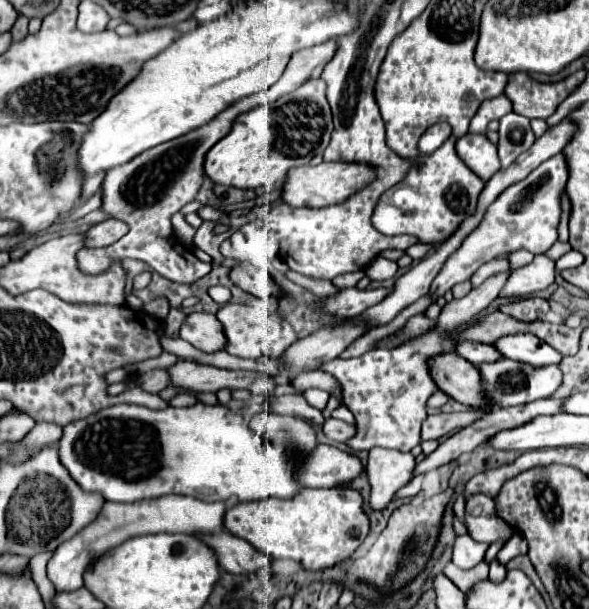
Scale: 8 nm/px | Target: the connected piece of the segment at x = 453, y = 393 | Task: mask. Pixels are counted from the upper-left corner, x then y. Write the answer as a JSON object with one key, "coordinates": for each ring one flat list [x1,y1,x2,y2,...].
{"coordinates":[[455,352,437,354,437,358,429,358,429,370,433,374,433,382,437,382,437,388,453,400,475,408,485,406,479,370,465,358]]}

